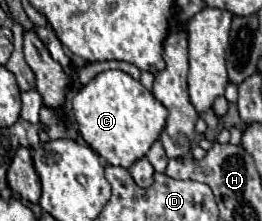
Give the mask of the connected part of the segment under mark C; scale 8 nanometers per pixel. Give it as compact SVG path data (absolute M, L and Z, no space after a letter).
M118 69L102 71L84 85L72 97L72 111L84 141L108 165L120 167L130 167L138 157L144 157L166 123L166 109L154 101L154 95L140 81Z

